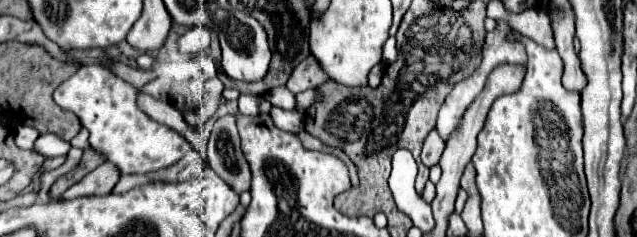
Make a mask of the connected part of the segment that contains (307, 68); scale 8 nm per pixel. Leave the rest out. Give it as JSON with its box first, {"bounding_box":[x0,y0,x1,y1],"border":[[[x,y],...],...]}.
{"bounding_box":[287,56,329,94],"border":[[[307,56],[289,76],[287,80],[287,88],[293,94],[299,94],[307,88],[319,88],[321,84],[329,82],[329,76],[325,76],[325,70],[321,68],[321,64],[317,64],[315,56]]]}

